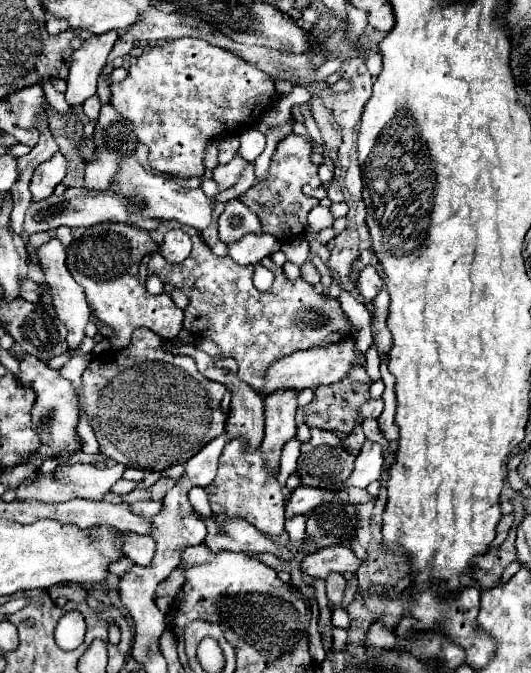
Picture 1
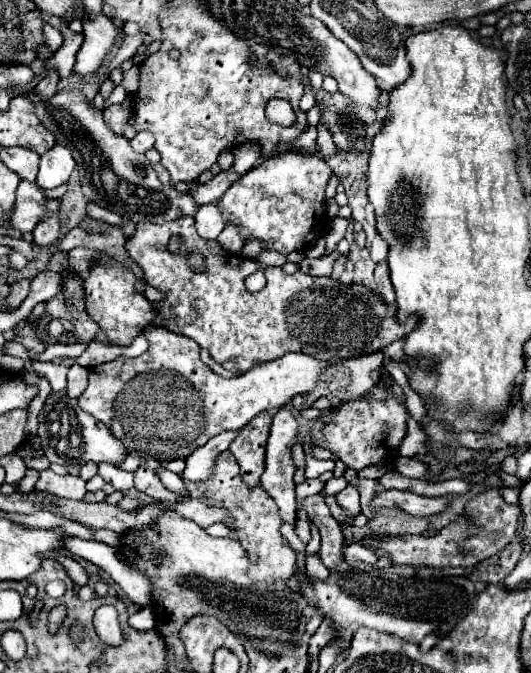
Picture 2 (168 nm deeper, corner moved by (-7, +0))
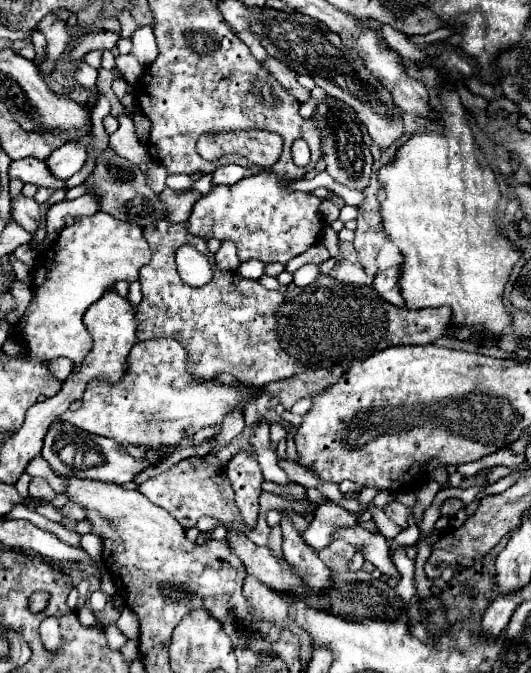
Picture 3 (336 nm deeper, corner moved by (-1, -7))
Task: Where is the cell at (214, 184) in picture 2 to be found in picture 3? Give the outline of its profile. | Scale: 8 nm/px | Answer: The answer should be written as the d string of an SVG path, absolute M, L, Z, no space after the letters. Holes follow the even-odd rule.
M166 188L160 198L164 200L164 204L168 204L168 220L170 222L186 222L192 214L192 208L196 204L196 200L202 194L196 190L190 192L174 192L170 188Z

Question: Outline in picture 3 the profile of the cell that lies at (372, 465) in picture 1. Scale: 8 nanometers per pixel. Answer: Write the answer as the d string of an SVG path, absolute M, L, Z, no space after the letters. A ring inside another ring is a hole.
M328 500L318 506L308 530L302 534L304 542L310 544L316 550L322 550L324 544L330 544L334 540L334 532L338 528L352 528L358 524L358 516L346 510L344 506Z

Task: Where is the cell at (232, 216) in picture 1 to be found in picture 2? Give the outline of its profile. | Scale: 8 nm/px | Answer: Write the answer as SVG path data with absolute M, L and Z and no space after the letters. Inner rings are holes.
M226 225L224 227L224 231L218 235L218 239L216 239L220 245L222 245L222 249L226 249L228 253L242 253L242 247L244 247L244 241L242 241L242 237L240 237L240 231L238 231L238 227L236 225Z

